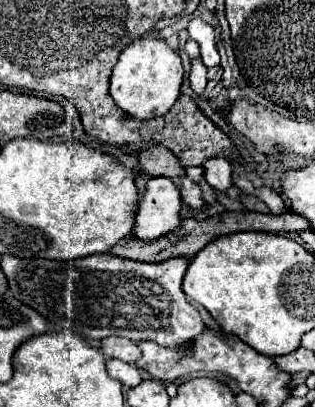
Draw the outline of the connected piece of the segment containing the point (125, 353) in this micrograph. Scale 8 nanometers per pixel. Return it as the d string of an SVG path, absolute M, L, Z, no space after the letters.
M109 336L109 338L101 340L101 350L103 350L105 358L117 358L117 360L123 360L129 364L133 364L141 356L141 350L137 348L135 342L127 340L127 338L119 338L119 336Z

